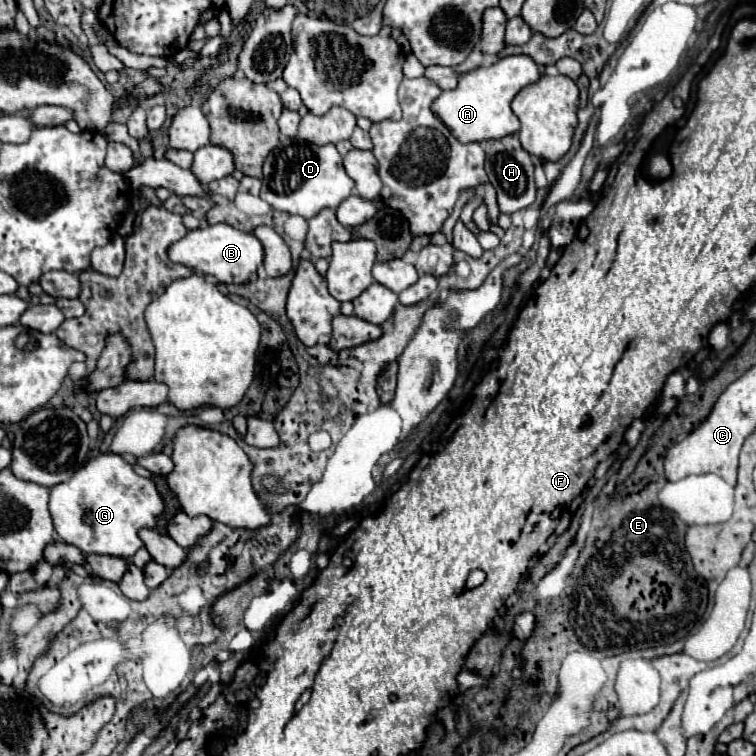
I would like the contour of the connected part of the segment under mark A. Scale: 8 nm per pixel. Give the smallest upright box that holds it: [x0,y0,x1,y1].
[433,55,541,143]

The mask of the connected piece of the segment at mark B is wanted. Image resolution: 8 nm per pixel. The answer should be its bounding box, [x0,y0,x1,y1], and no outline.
[167,223,265,285]

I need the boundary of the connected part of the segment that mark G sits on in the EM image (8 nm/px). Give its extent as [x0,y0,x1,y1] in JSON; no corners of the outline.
[49,453,165,559]

